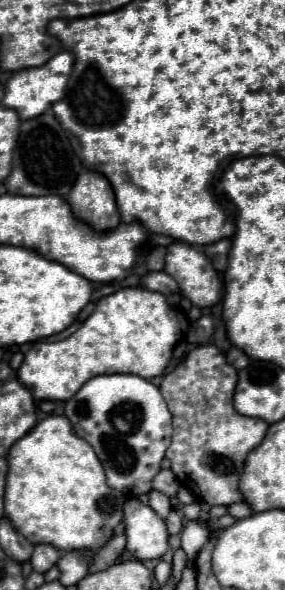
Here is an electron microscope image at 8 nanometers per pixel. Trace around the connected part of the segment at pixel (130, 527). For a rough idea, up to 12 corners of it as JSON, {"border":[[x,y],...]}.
{"border":[[136,497],[124,505],[126,551],[160,559],[166,521]]}

